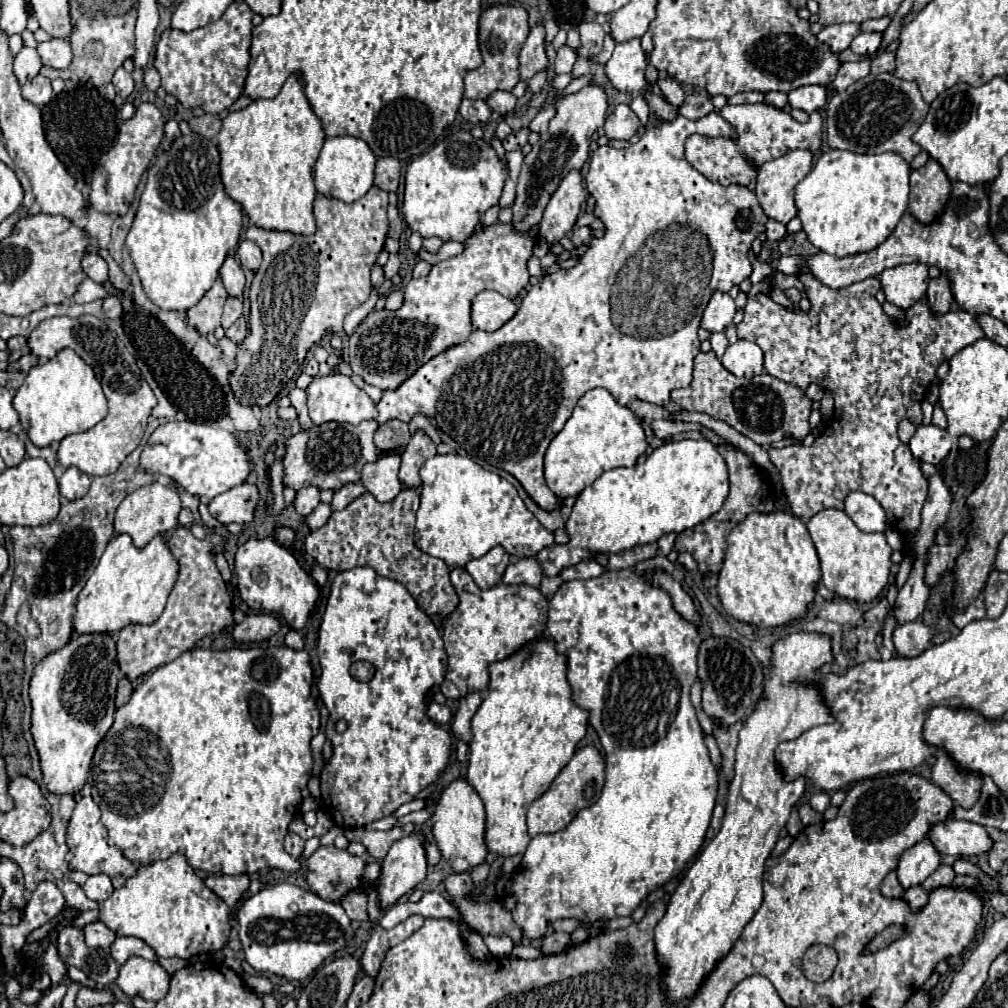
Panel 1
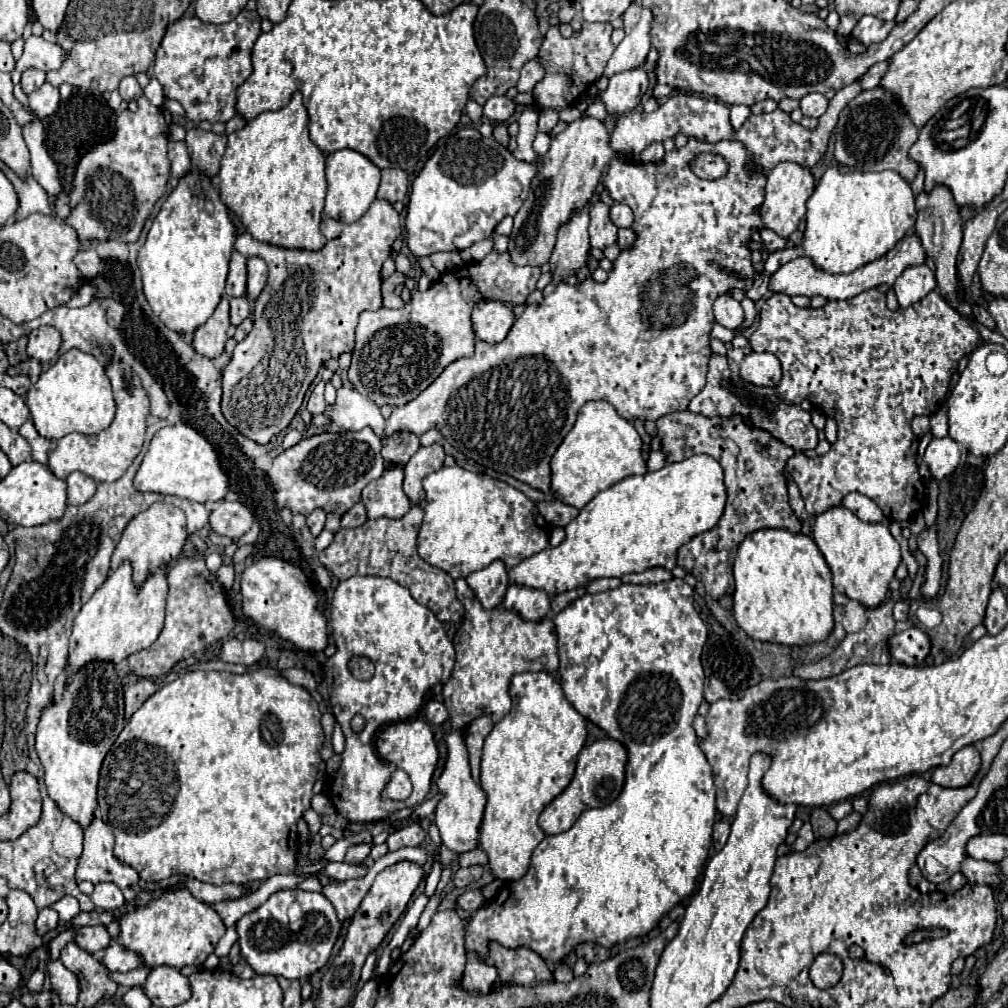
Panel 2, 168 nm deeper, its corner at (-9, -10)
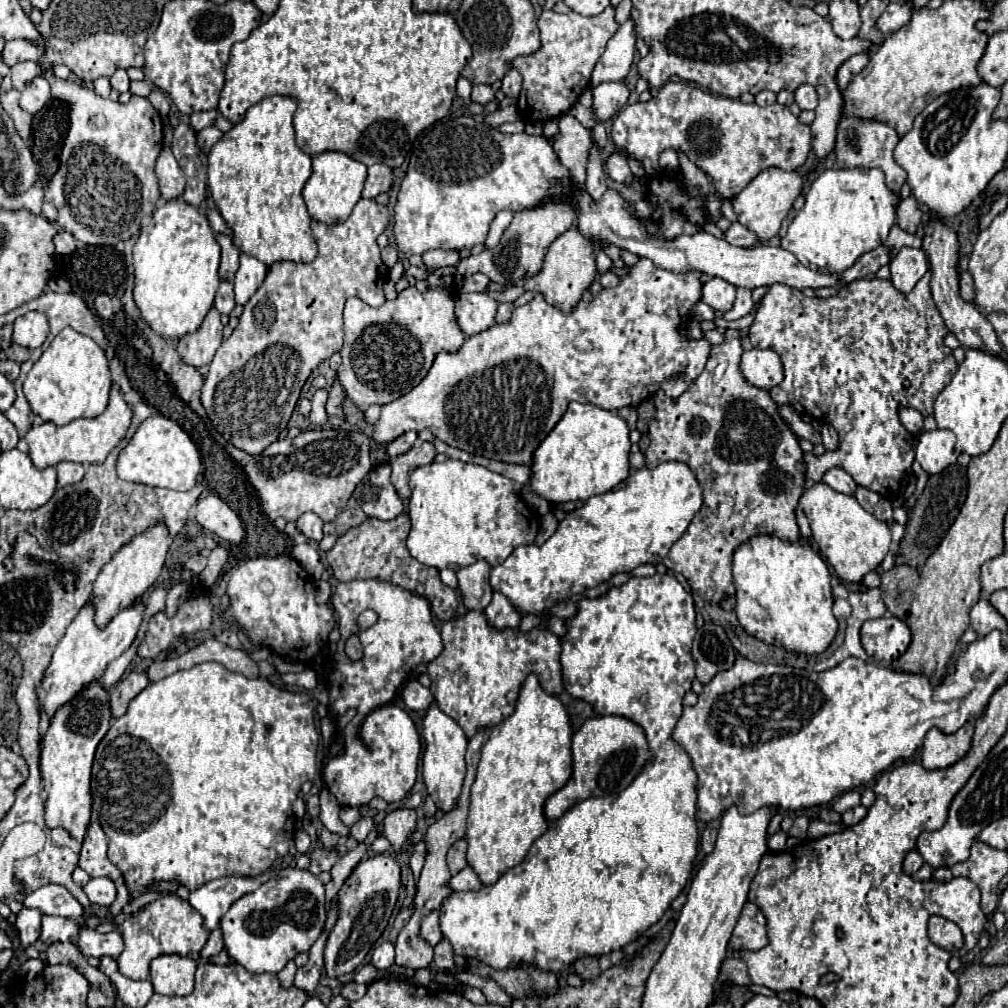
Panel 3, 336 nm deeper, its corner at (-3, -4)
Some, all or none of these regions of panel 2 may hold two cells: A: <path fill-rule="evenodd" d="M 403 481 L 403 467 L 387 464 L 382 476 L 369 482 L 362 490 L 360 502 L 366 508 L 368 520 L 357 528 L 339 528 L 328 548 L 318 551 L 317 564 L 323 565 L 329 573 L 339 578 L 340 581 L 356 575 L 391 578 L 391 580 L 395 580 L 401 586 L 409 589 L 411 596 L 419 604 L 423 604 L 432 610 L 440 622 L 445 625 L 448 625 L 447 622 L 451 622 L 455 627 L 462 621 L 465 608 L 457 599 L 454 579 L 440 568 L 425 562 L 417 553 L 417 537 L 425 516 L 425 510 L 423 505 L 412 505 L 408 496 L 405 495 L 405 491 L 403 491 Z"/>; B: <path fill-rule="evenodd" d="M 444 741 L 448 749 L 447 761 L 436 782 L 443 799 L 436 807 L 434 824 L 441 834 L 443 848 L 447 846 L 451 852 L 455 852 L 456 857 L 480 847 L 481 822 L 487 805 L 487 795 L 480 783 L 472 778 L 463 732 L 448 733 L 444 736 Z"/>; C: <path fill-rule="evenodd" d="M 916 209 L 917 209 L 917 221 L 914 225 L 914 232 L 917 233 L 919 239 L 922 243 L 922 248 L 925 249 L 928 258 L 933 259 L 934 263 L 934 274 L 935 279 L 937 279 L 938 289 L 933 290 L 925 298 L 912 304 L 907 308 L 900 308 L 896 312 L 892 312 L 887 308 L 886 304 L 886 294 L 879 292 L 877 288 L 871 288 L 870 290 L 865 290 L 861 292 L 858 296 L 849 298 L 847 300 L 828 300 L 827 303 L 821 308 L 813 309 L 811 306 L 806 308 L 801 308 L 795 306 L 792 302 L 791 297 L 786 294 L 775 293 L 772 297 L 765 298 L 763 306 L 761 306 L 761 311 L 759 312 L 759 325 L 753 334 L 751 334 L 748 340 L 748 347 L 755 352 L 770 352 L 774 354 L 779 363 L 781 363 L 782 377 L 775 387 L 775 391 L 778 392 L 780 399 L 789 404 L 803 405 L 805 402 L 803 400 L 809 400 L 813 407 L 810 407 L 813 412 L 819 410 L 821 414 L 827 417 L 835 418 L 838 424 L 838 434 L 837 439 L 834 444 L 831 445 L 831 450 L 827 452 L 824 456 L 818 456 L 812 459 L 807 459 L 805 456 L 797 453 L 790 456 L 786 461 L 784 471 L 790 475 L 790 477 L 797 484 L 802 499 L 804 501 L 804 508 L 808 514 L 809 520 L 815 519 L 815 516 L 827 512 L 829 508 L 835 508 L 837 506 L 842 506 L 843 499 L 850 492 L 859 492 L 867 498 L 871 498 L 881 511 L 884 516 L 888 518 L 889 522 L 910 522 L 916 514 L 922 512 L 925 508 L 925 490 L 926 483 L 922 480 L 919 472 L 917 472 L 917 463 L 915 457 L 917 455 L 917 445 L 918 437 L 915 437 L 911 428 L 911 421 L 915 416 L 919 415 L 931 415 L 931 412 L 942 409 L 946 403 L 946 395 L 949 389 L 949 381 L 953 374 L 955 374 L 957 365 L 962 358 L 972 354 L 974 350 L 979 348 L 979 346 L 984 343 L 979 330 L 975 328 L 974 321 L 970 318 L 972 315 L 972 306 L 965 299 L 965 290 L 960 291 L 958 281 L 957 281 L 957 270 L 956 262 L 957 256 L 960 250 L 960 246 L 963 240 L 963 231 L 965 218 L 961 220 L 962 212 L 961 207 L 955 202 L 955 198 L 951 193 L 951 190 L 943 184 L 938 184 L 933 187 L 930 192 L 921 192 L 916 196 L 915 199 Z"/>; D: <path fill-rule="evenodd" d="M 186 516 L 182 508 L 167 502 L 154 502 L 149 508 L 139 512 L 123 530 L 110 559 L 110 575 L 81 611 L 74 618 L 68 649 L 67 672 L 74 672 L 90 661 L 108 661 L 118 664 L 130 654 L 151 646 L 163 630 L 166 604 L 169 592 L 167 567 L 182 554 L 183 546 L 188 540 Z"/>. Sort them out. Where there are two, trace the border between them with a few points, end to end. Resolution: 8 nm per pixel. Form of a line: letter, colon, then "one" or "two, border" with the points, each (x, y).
A: two, border (412, 505), (398, 518), (381, 516), (368, 519)
B: one
C: two, border (938, 289), (951, 305), (963, 315), (969, 317)
D: two, border (166, 568), (160, 565), (140, 584), (132, 580), (132, 567), (126, 559), (110, 571)

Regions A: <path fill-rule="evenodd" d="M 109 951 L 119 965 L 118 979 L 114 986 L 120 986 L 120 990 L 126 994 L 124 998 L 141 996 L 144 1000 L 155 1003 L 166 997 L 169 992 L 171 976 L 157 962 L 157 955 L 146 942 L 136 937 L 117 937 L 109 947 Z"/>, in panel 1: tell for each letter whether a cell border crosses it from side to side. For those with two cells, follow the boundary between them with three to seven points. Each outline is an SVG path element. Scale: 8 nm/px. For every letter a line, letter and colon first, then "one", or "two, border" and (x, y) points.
A: two, border (156, 961), (133, 955), (119, 966)

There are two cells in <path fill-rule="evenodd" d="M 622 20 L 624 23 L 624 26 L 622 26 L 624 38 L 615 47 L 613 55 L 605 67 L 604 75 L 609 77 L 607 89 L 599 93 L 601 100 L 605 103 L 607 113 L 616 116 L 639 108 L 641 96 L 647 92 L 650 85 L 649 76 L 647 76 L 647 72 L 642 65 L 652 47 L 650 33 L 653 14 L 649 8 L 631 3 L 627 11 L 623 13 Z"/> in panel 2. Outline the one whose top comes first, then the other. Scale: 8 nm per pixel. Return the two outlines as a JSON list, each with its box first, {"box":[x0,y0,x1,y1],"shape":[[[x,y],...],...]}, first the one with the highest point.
[{"box":[604,3,653,76],"shape":[[[631,3],[622,15],[624,38],[615,47],[609,63],[605,67],[604,75],[614,76],[643,65],[651,49],[651,27],[653,14],[649,8]]]},{"box":[599,66,649,115],"shape":[[[643,66],[609,77],[607,89],[599,93],[607,113],[621,115],[641,106],[641,96],[649,88],[649,76]]]}]

